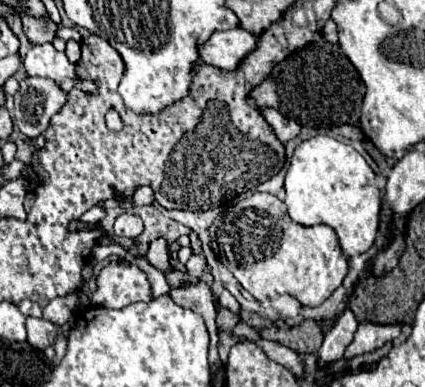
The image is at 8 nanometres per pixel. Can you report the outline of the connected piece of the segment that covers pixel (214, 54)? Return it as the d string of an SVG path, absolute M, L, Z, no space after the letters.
M242 27L230 31L216 31L200 49L200 59L218 69L236 71L246 55L258 45L258 35L244 31Z

